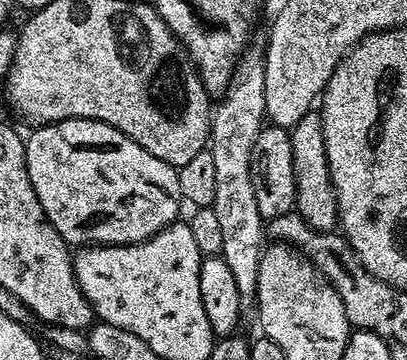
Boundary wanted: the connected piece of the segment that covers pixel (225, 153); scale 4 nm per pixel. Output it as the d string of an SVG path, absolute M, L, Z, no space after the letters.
M251 44L238 58L234 66L234 76L221 94L222 101L213 106L210 119L210 139L208 151L216 166L216 199L212 208L220 223L223 247L221 257L228 263L236 278L243 303L254 301L256 295L256 275L260 271L260 259L264 248L264 219L256 203L254 176L250 173L250 160L254 143L264 127L266 108L264 107L264 67L266 55L261 44Z

